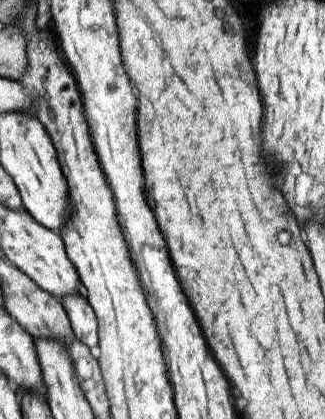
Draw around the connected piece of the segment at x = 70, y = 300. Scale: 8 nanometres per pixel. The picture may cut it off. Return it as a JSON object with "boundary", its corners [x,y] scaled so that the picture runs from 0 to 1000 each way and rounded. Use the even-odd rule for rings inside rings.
{"boundary":[[[200,704],[185,711],[188,726],[206,740],[215,761],[218,785],[231,807],[268,823],[292,852],[305,852],[305,785],[292,742],[262,714],[246,704]]]}

